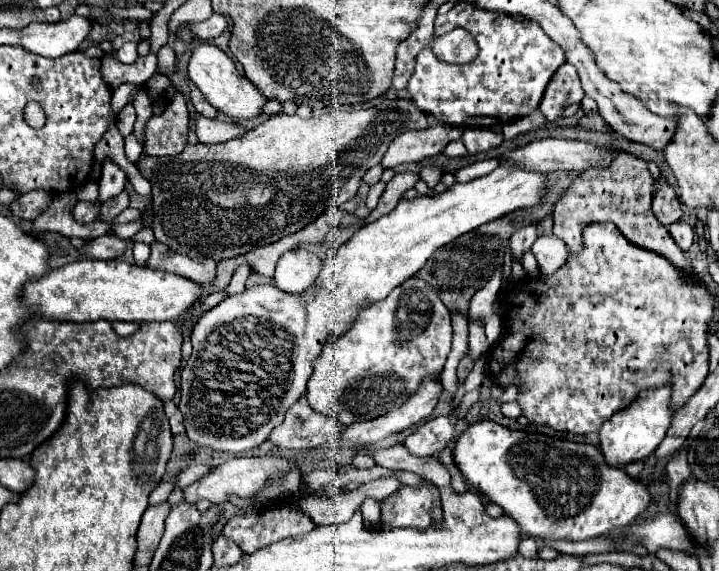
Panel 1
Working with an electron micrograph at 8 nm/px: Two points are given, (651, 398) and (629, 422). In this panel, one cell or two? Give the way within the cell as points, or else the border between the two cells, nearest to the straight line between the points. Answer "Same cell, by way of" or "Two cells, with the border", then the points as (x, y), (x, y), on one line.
Same cell, by way of (644, 413)

